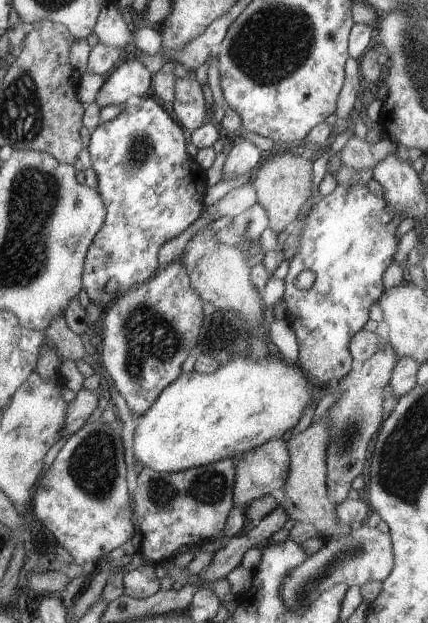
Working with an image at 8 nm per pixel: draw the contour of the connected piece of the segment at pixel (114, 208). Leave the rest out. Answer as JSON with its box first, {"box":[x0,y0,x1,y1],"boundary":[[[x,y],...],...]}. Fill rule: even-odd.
{"box":[83,98,207,310],"boundary":[[[156,98],[140,100],[124,110],[113,120],[102,121],[91,132],[88,151],[92,167],[98,177],[96,190],[106,206],[104,225],[94,238],[83,264],[83,287],[90,301],[104,310],[115,302],[112,294],[105,292],[106,283],[115,279],[119,297],[138,285],[147,282],[158,269],[158,251],[167,240],[180,236],[188,226],[204,213],[204,194],[207,188],[206,171],[186,152],[186,134],[174,122]]]}

